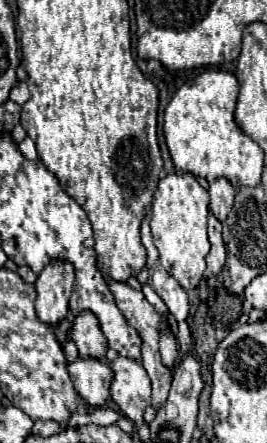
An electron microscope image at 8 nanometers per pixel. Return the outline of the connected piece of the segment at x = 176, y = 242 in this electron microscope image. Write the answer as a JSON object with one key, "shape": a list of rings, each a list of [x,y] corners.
{"shape":[[[174,172],[160,180],[154,202],[152,202],[152,216],[150,228],[154,244],[160,252],[162,266],[176,278],[176,282],[184,288],[196,288],[204,274],[204,258],[210,250],[210,242],[206,236],[206,222],[208,222],[208,192],[198,184],[192,174]]]}

